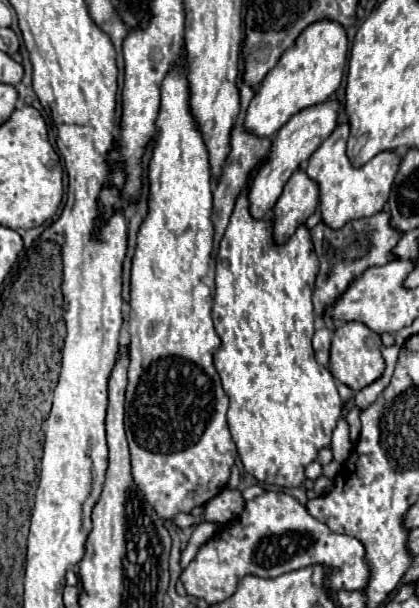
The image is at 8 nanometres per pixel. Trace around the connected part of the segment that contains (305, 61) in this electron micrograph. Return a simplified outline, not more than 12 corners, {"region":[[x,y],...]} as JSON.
{"region":[[307,26],[257,88],[245,126],[271,136],[341,84],[347,32]]}

